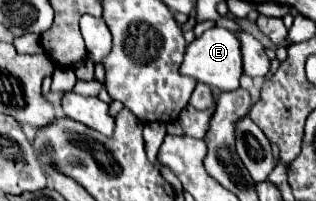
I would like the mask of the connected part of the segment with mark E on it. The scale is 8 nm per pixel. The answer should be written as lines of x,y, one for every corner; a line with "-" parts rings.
215,26
211,30
207,30
203,36
195,38
195,42
191,42
187,46
185,52
185,60
181,64
179,70
183,76
191,76
197,82
215,86
219,90
237,90
239,88
239,78
243,74
243,58
241,58
241,42
239,38
229,32
227,28

